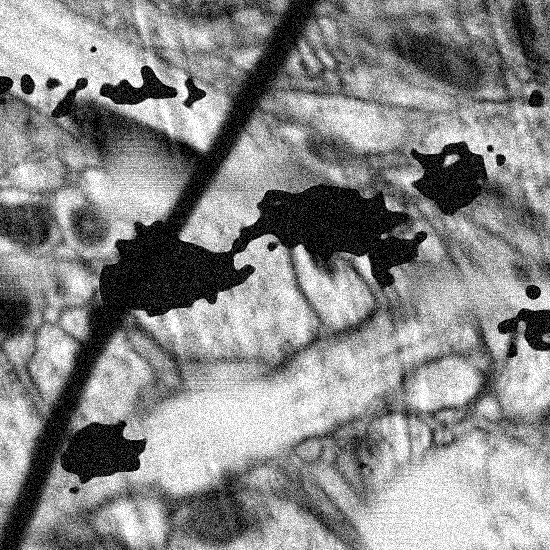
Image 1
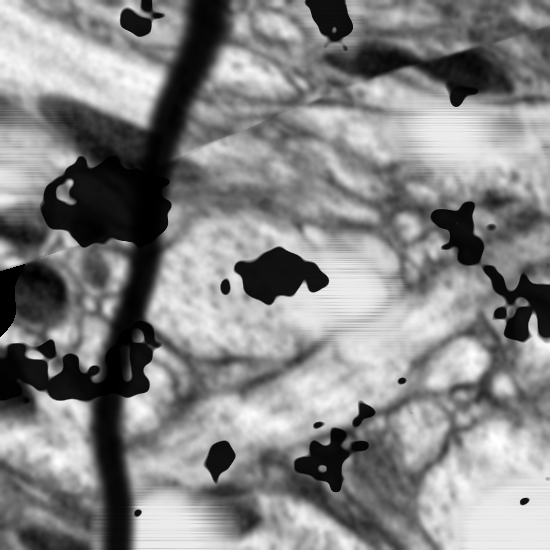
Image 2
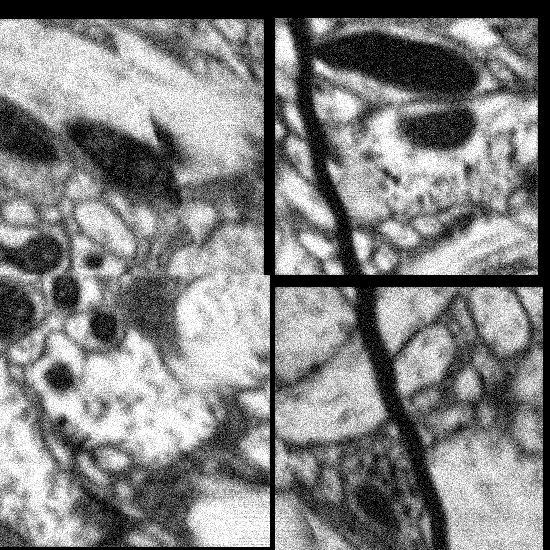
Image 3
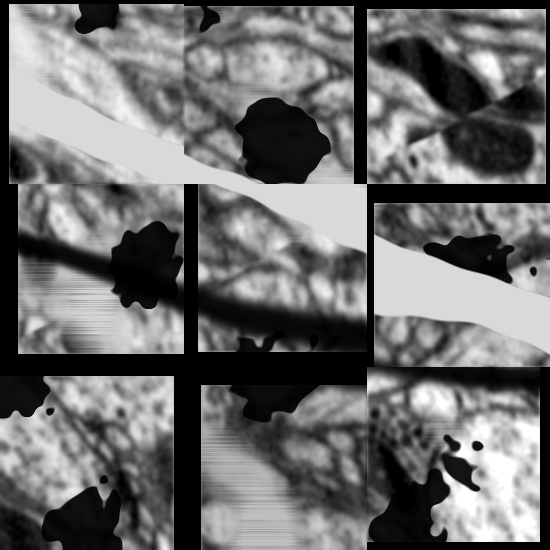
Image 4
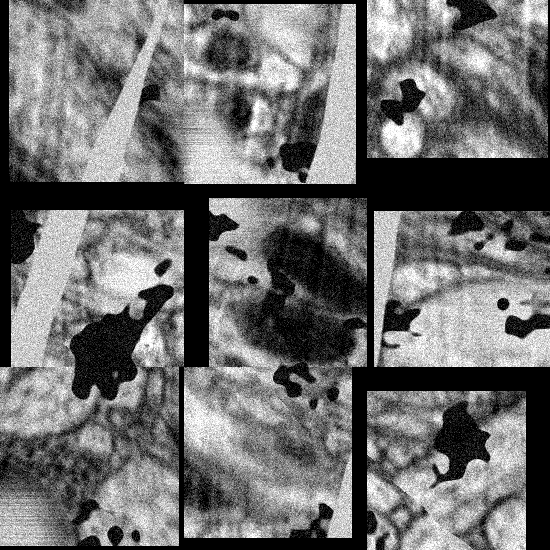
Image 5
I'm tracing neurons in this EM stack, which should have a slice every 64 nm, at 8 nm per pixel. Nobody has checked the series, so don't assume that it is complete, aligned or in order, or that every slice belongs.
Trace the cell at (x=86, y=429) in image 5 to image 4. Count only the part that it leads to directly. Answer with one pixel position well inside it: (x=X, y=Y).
(x=436, y=399)

